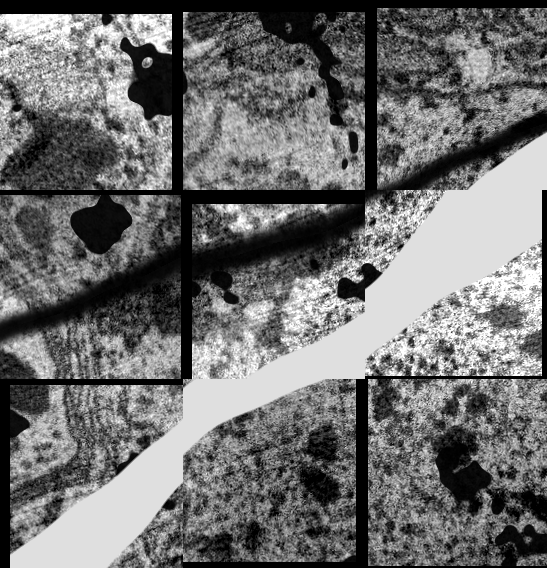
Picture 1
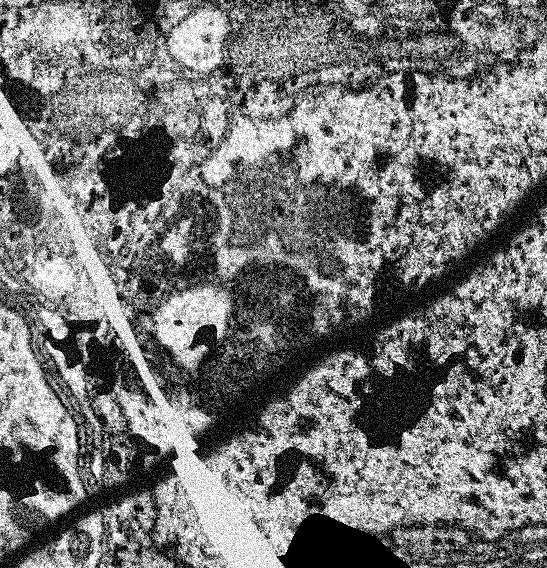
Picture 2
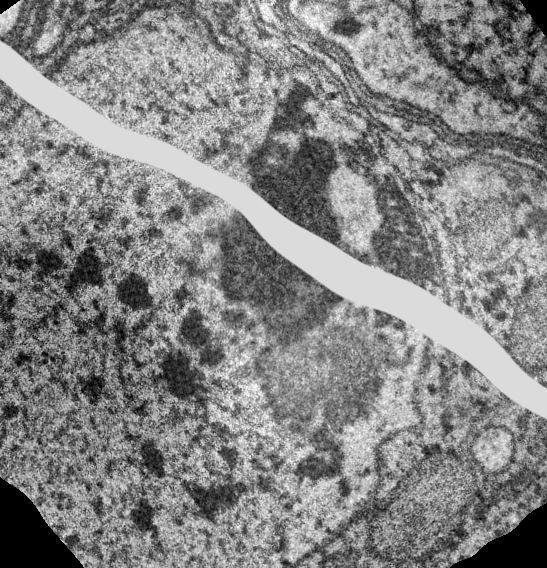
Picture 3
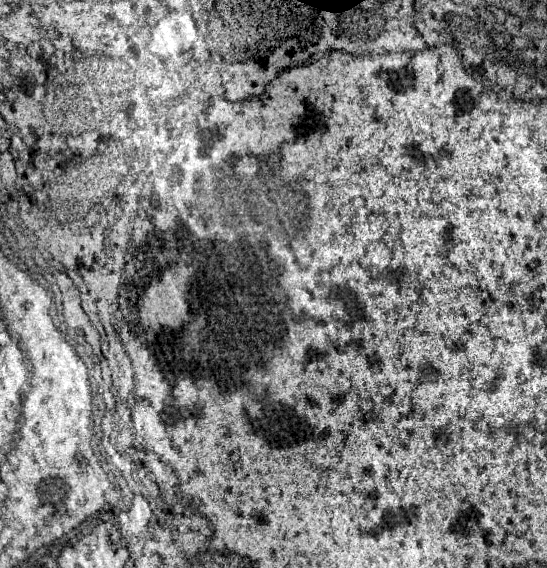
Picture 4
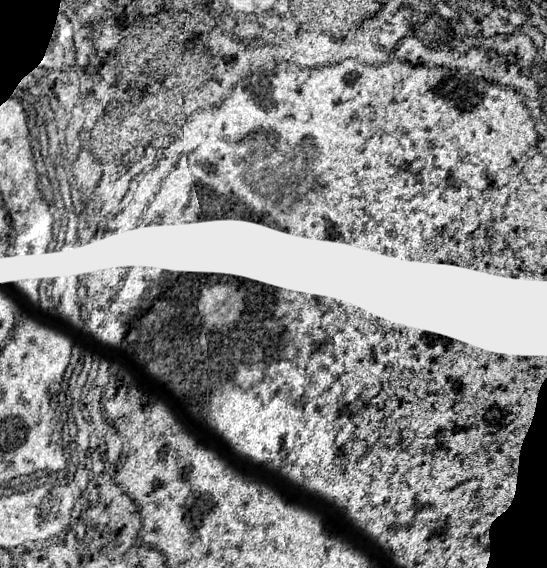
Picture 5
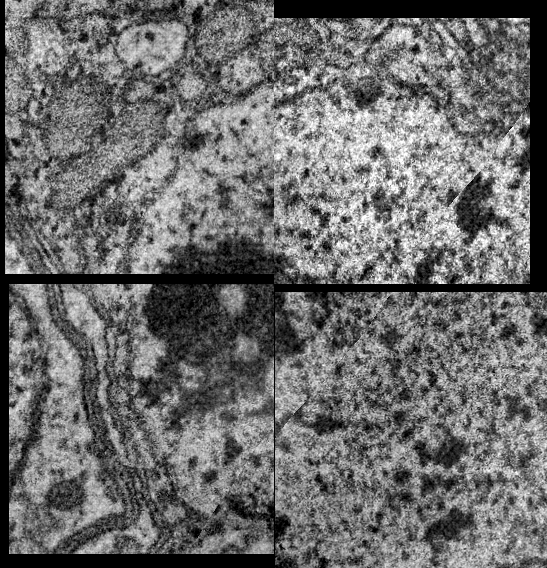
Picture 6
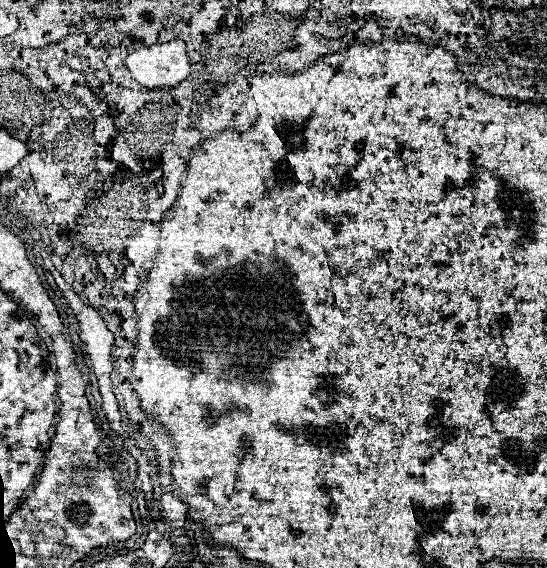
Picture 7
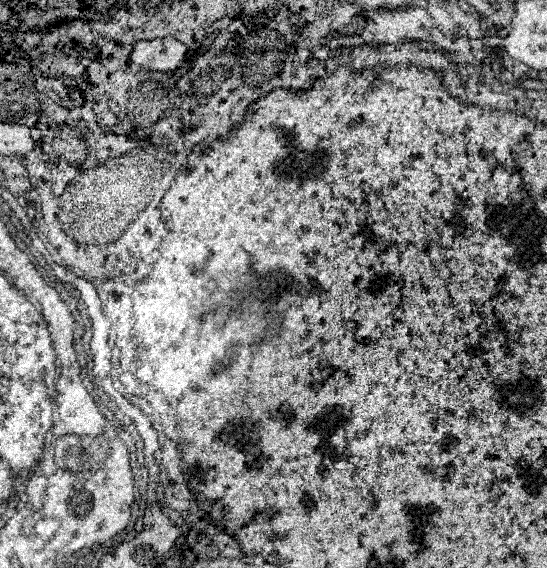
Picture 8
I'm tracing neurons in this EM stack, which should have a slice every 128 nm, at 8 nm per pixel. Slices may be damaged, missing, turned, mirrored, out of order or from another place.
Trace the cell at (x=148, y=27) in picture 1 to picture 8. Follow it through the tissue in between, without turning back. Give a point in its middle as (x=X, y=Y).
(x=166, y=55)

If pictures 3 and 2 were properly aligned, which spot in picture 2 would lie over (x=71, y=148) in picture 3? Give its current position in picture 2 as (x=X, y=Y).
(x=356, y=465)

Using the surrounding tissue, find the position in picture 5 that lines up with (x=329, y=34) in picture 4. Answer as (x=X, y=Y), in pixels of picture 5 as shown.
(x=410, y=40)

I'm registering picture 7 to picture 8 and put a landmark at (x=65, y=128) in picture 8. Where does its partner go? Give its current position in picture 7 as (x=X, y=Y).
(x=70, y=143)

